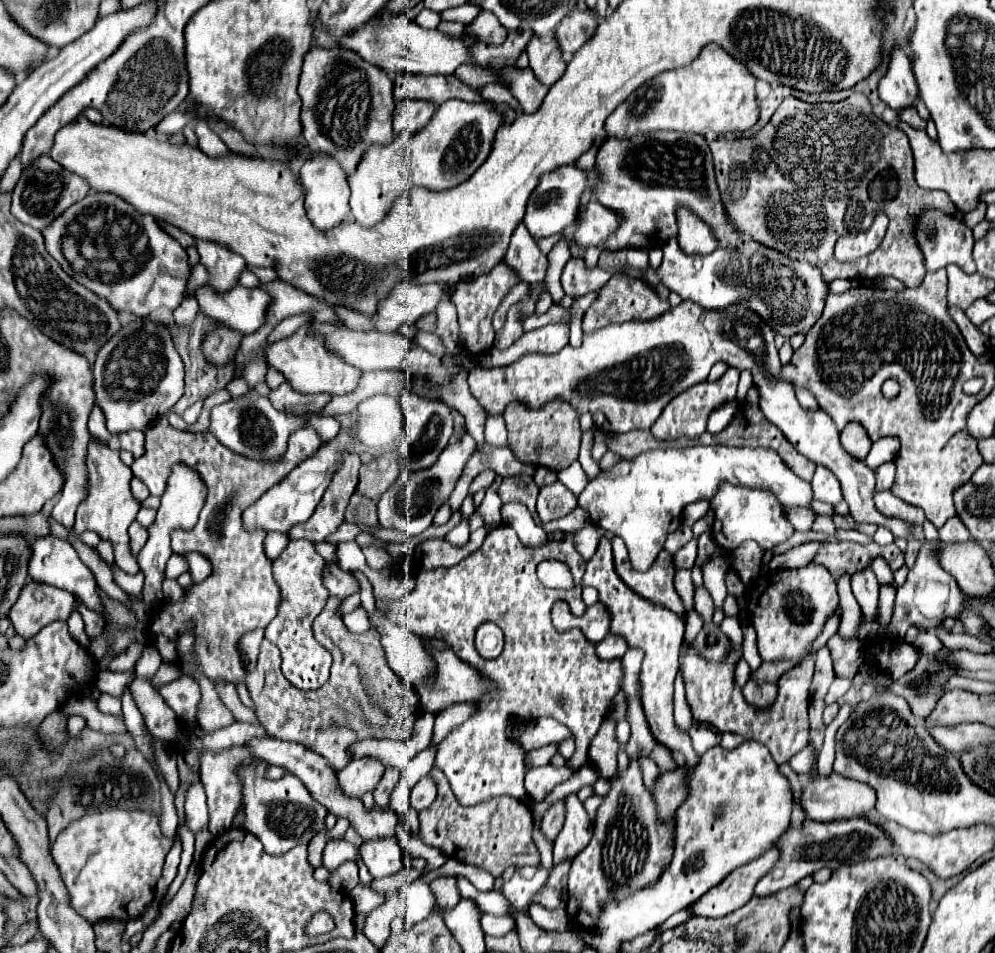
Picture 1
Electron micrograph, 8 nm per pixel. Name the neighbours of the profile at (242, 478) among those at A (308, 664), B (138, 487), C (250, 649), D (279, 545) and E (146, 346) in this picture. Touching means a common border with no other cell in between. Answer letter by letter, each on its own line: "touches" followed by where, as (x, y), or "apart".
A: touches (280, 595)
B: touches (143, 482)
C: touches (241, 652)
D: touches (264, 551)
E: touches (155, 420)

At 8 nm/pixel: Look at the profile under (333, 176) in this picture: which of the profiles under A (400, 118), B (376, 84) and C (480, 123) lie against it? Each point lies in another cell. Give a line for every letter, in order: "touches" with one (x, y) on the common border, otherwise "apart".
A: apart
B: touches (337, 164)
C: touches (349, 199)

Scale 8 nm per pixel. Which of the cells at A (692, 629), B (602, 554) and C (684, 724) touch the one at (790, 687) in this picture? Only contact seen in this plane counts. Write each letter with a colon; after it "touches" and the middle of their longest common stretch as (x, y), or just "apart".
A: touches (686, 646)
B: touches (678, 662)
C: touches (686, 698)

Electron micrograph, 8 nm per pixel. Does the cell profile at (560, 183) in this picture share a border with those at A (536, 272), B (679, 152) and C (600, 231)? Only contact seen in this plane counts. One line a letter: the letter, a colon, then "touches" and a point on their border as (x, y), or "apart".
A: touches (528, 232)
B: touches (599, 178)
C: touches (575, 218)

